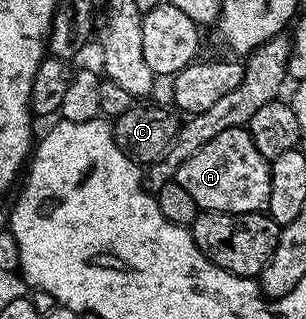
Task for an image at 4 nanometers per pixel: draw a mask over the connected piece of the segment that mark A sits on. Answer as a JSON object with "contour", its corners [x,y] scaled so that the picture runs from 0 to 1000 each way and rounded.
{"contour":[[[778,395],[696,426],[670,464],[631,476],[578,527],[565,561],[647,639],[654,661],[719,658],[739,671],[843,671],[869,661],[879,639],[886,514],[879,498],[840,476],[817,404]]]}

